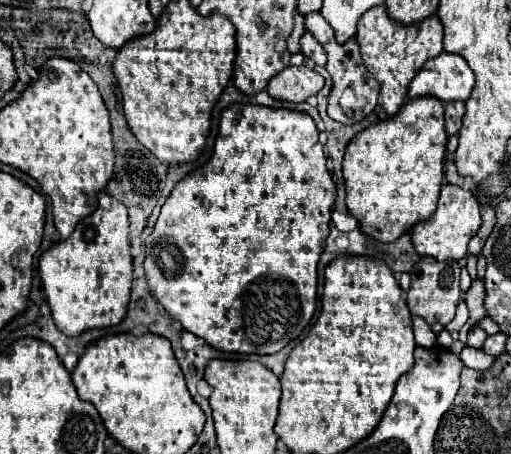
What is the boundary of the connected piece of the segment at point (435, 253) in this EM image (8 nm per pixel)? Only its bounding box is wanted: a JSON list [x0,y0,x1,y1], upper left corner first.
[412,184,482,262]

